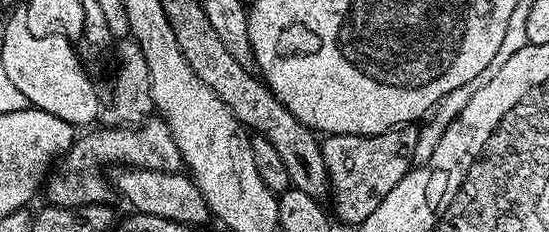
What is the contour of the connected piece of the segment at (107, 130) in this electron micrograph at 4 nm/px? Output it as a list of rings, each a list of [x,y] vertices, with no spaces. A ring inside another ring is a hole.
[[[148,117],[130,129],[106,125],[100,128],[100,131],[91,131],[88,135],[80,134],[74,145],[62,156],[58,166],[48,174],[45,180],[45,195],[47,191],[46,202],[50,206],[80,207],[83,203],[104,202],[105,175],[99,172],[99,163],[170,172],[178,172],[184,166],[181,153],[177,149],[177,141],[162,118]]]

